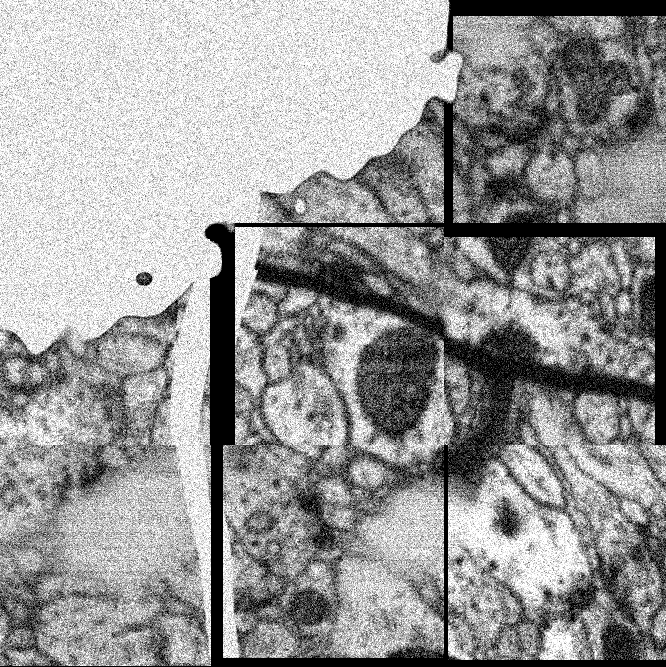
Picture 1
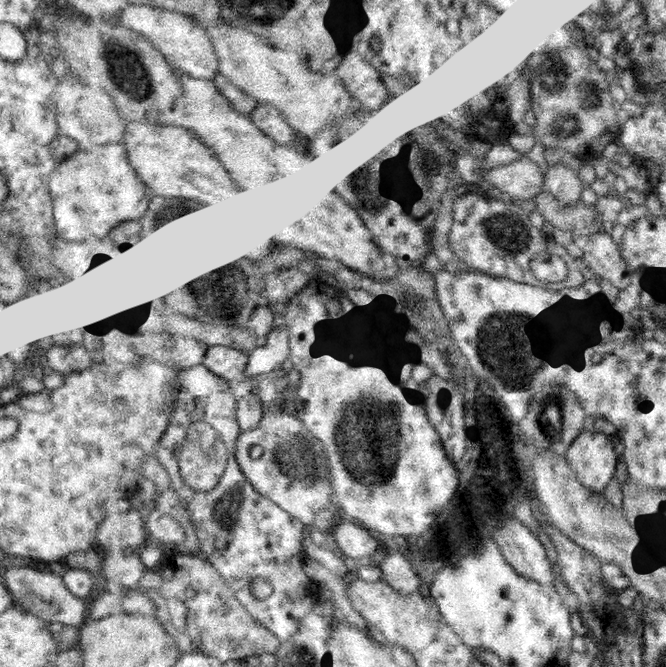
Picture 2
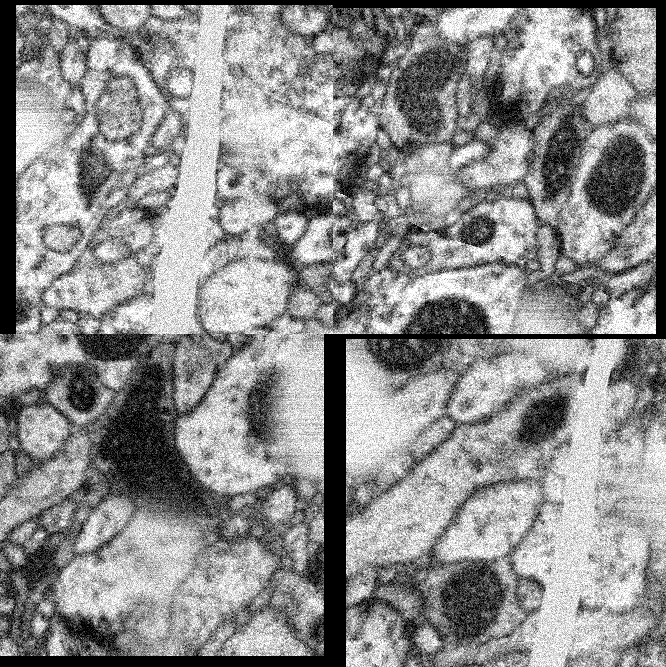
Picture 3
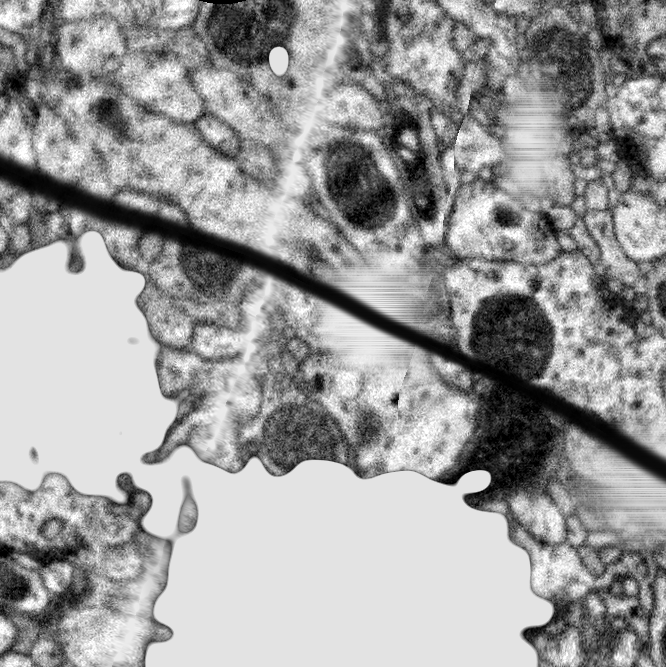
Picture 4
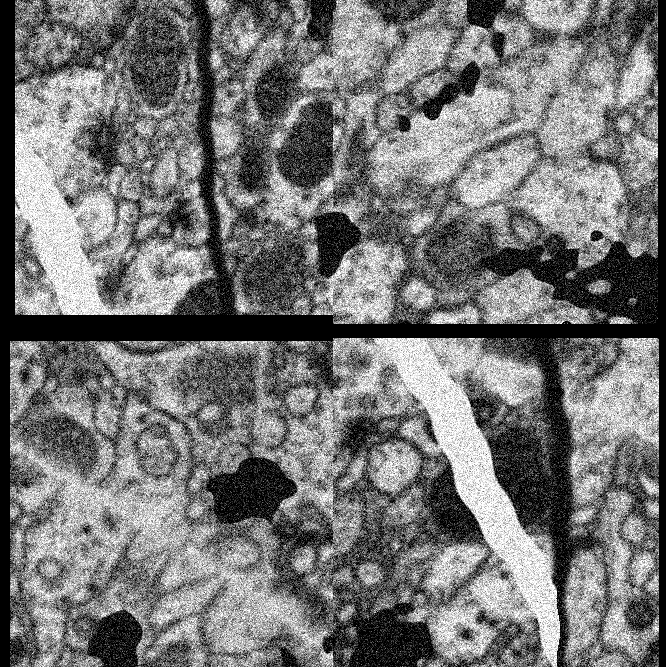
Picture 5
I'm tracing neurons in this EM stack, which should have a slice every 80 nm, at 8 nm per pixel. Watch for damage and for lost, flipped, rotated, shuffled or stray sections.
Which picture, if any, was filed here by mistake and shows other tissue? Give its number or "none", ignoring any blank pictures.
none

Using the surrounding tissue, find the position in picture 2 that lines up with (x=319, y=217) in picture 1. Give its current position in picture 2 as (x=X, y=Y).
(x=306, y=233)

